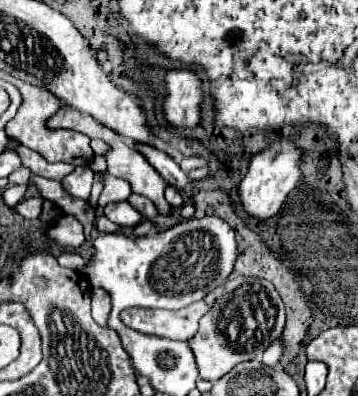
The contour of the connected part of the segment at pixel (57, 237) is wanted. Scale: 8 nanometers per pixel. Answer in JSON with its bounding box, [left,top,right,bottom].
[48,215,84,247]

